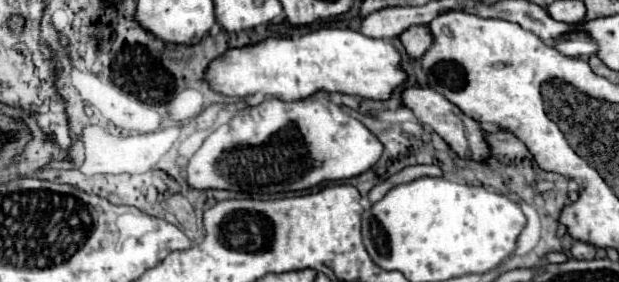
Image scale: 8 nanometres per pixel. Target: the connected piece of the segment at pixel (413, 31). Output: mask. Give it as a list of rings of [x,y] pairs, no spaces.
[[[411,26],[399,36],[399,40],[411,60],[419,60],[425,50],[429,50],[429,46],[433,44],[433,36],[429,34],[427,26]]]

